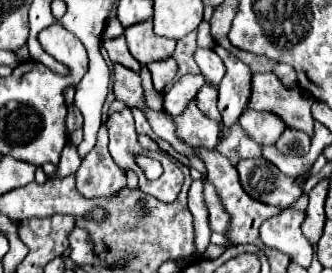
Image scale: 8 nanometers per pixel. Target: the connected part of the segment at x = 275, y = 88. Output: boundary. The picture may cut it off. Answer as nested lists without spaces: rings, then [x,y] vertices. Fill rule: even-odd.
[[[253,74],[251,98],[247,108],[253,110],[273,110],[291,128],[299,128],[313,134],[311,108],[305,106],[305,98],[311,98],[301,88],[285,88],[283,82],[273,74]]]

